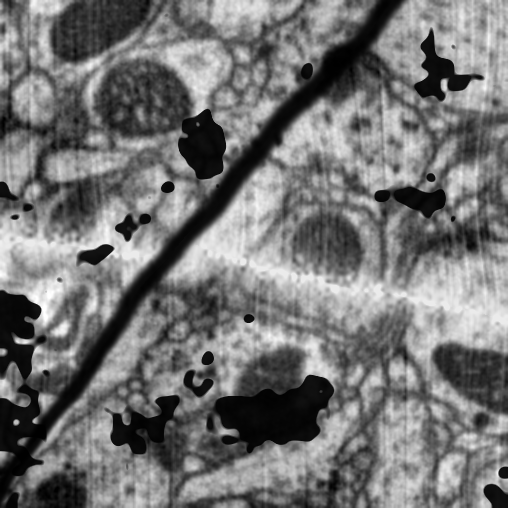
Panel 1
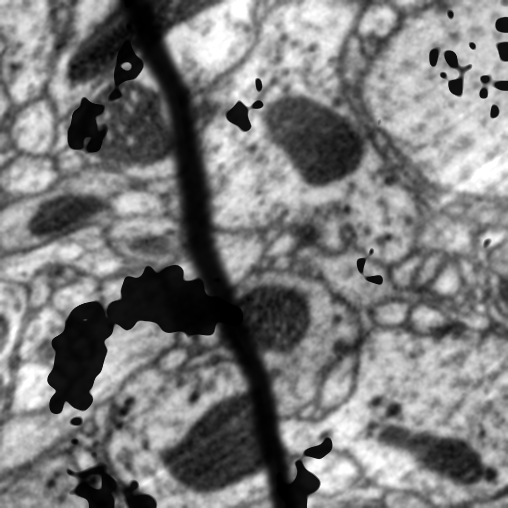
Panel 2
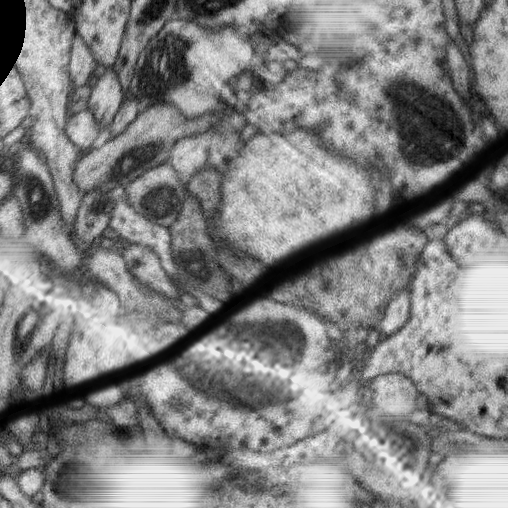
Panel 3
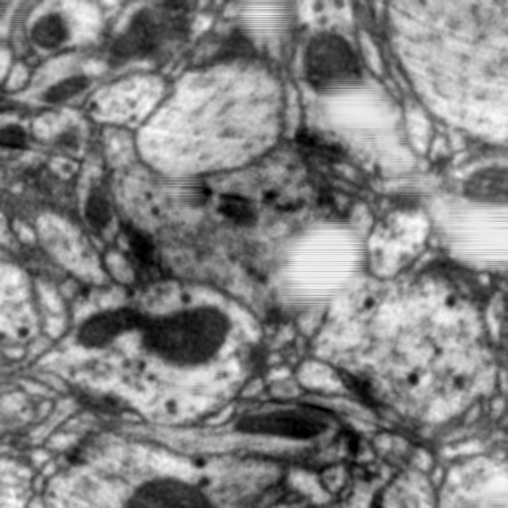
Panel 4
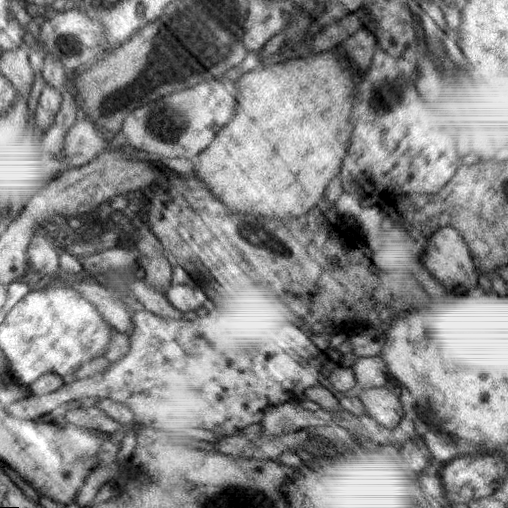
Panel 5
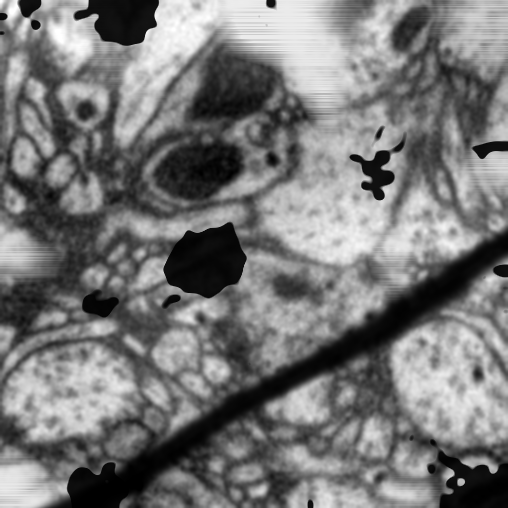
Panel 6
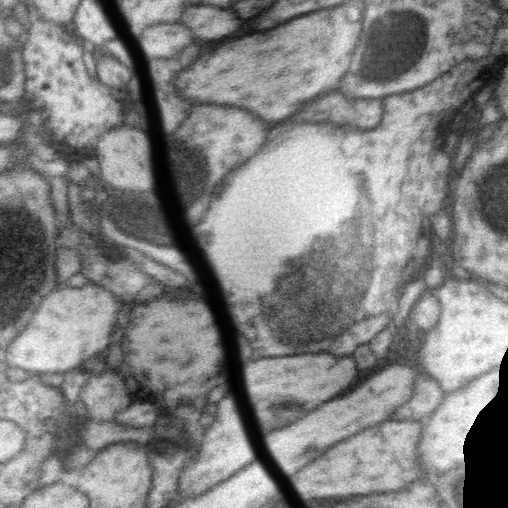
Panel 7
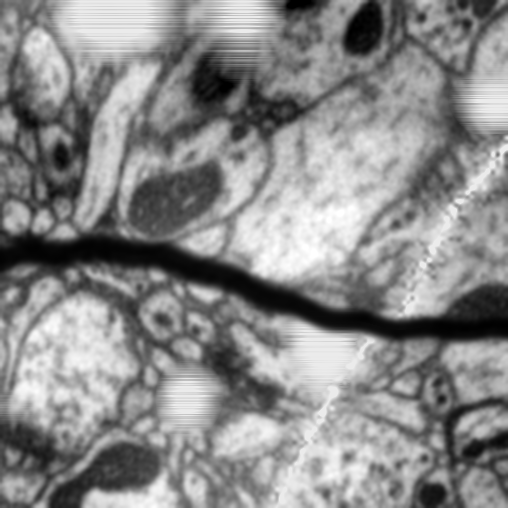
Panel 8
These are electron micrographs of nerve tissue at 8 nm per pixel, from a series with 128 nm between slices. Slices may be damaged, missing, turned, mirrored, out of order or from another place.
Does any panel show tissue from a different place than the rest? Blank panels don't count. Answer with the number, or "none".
7

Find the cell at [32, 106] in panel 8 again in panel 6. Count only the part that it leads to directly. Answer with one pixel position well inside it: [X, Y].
[65, 50]

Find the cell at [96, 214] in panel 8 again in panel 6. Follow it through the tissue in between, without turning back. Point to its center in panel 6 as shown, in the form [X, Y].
[168, 31]

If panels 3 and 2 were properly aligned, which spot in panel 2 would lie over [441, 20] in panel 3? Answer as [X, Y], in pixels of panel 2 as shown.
[348, 56]

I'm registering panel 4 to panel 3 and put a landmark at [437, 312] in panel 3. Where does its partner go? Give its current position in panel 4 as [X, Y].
[352, 308]

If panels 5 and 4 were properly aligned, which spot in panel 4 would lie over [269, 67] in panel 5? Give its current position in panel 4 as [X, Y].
[222, 51]

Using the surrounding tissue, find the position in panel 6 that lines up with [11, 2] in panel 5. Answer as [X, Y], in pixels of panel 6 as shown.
[34, 67]

